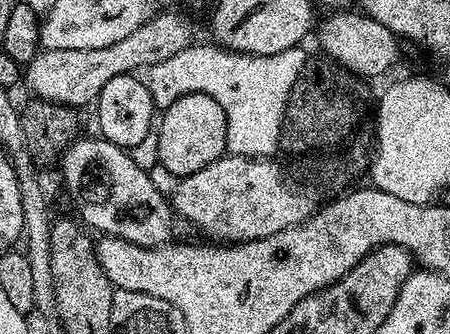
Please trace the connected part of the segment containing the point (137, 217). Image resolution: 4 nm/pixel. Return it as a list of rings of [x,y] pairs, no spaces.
[[[93,136],[75,141],[60,158],[62,181],[78,208],[77,216],[98,235],[119,237],[149,249],[171,244],[176,214],[167,194],[156,191],[149,172],[138,167],[127,150]]]

